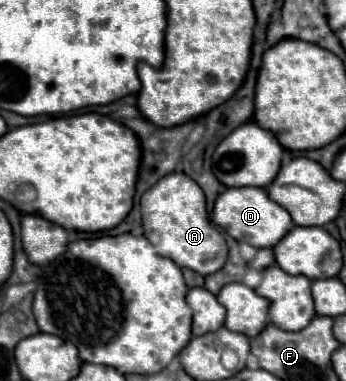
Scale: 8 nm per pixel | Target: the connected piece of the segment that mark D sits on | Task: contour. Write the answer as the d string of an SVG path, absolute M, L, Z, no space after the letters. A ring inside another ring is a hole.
M226 188L214 204L212 220L238 242L250 242L254 248L276 246L276 242L280 242L280 238L292 228L288 210L270 200L264 188Z

